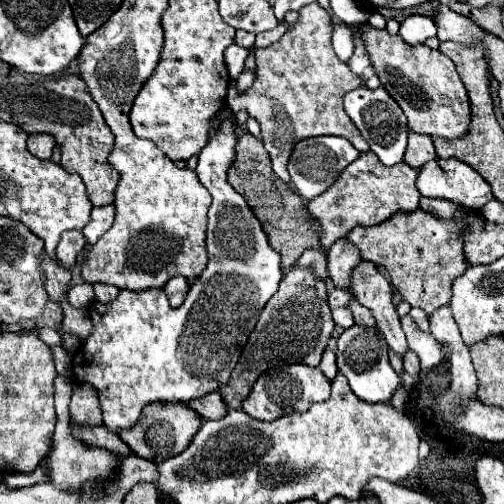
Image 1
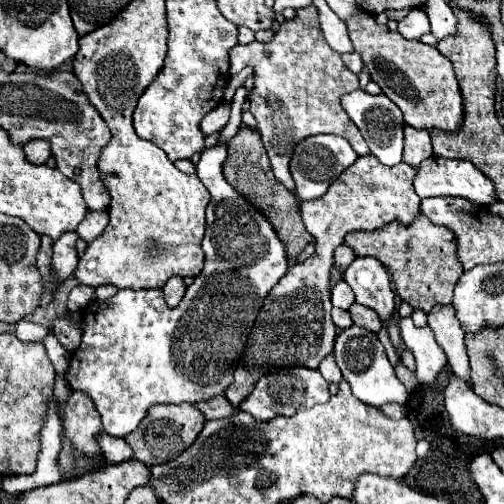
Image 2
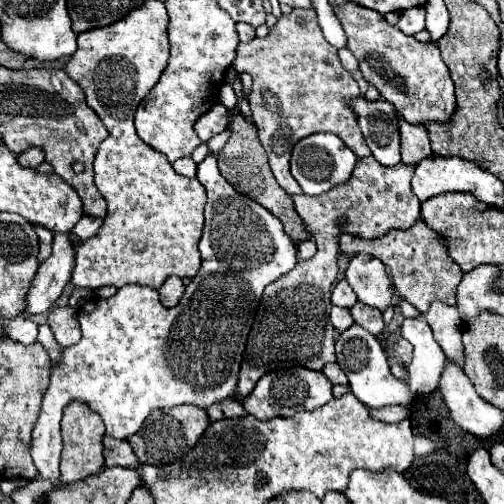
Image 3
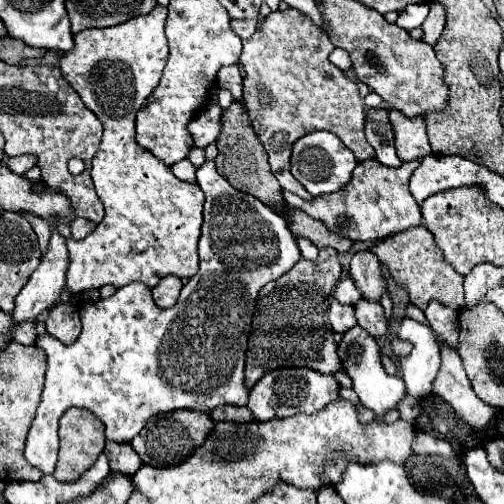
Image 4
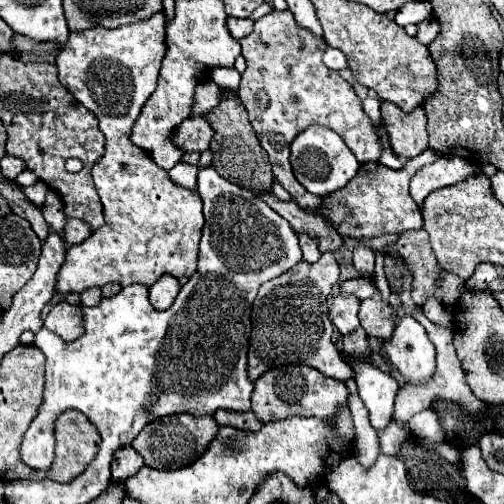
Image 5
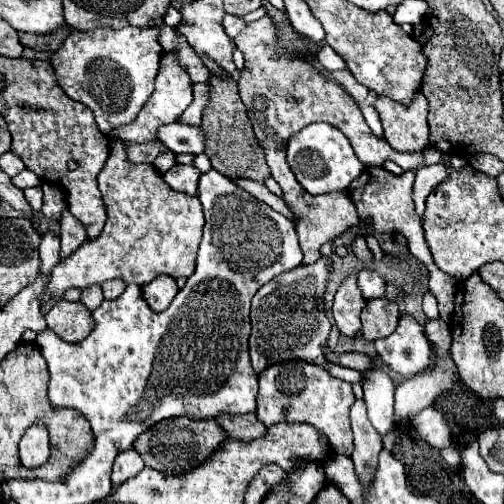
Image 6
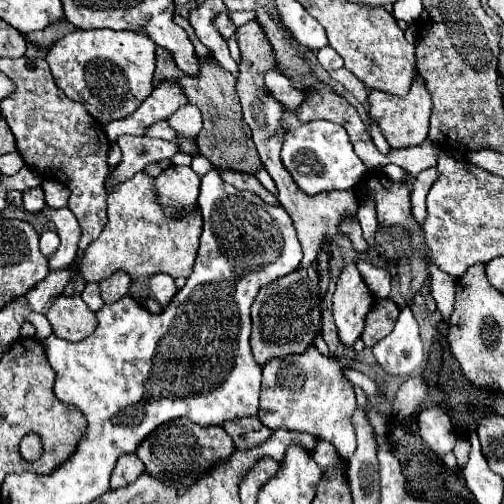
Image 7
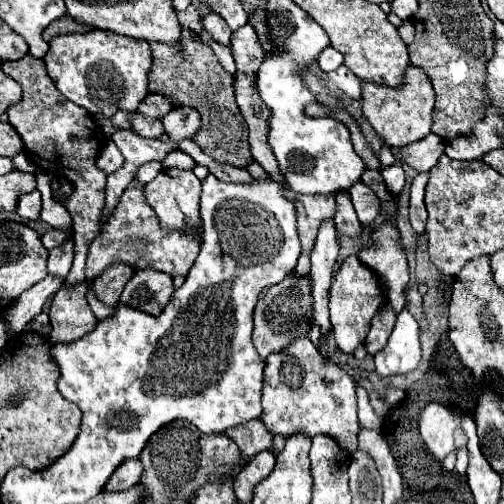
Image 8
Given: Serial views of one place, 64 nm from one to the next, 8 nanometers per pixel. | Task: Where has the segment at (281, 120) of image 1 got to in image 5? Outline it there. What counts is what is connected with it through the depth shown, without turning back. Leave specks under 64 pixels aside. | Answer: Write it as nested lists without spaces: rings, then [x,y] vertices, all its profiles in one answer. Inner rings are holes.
[[[270,12],[266,14],[264,18],[256,20],[254,22],[254,30],[240,38],[238,40],[240,46],[242,46],[242,56],[246,58],[246,70],[242,72],[242,80],[240,80],[240,88],[238,88],[238,96],[242,100],[242,104],[246,106],[248,110],[248,116],[250,116],[250,122],[254,126],[254,132],[262,144],[262,148],[266,150],[268,154],[268,160],[272,164],[272,172],[274,172],[274,178],[276,182],[280,182],[288,194],[292,196],[292,200],[304,208],[306,212],[310,214],[320,214],[320,206],[324,202],[324,198],[320,196],[312,196],[308,194],[302,184],[294,178],[292,174],[292,168],[290,168],[290,162],[288,162],[288,156],[290,156],[290,144],[292,140],[308,126],[312,124],[322,124],[322,126],[328,126],[332,128],[334,132],[338,132],[346,146],[354,152],[354,156],[358,158],[358,162],[366,164],[366,162],[378,162],[380,160],[380,152],[382,152],[382,146],[380,146],[380,140],[374,132],[374,126],[370,122],[370,118],[364,114],[362,110],[362,102],[360,98],[354,94],[354,88],[342,80],[338,76],[338,72],[334,70],[328,70],[322,62],[322,52],[324,48],[328,46],[322,38],[316,38],[312,32],[300,28],[292,16],[292,12]],[[200,116],[200,118],[188,118],[182,122],[182,126],[172,134],[172,140],[176,146],[180,146],[184,152],[204,152],[208,150],[208,144],[212,140],[214,132],[210,124]]]

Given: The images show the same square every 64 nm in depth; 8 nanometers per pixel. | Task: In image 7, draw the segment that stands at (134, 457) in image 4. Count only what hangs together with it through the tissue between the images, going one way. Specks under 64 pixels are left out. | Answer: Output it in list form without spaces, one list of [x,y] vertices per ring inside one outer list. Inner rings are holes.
[[[124,454],[120,456],[114,472],[112,472],[112,478],[110,478],[110,488],[124,488],[128,484],[132,484],[140,474],[144,472],[144,464],[140,462],[140,458],[136,454]]]

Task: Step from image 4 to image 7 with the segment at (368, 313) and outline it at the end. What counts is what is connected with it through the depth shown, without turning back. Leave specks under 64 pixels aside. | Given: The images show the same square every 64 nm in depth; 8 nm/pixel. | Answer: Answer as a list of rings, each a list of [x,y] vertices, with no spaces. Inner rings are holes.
[[[376,300],[374,308],[370,310],[370,314],[366,318],[366,328],[362,334],[366,348],[376,346],[380,342],[380,338],[384,338],[392,332],[398,314],[400,314],[400,310],[392,300]]]

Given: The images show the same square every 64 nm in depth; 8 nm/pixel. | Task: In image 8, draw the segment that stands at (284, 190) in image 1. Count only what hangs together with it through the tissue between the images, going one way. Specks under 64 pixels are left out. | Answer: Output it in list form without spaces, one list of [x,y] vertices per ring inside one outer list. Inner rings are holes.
[[[182,26],[180,44],[150,44],[152,50],[152,68],[148,74],[148,90],[150,94],[166,94],[172,100],[174,108],[194,108],[200,112],[200,130],[192,136],[192,140],[214,160],[226,162],[238,168],[244,168],[252,162],[250,146],[248,146],[248,126],[240,116],[240,110],[232,92],[232,74],[228,74],[212,48],[204,44],[198,34],[194,34],[188,26]]]

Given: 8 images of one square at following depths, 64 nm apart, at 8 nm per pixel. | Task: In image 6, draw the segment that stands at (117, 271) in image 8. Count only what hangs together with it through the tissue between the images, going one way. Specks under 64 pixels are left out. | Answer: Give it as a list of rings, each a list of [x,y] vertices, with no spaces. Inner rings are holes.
[[[108,280],[102,284],[102,290],[104,290],[104,298],[106,300],[112,300],[112,298],[118,298],[122,292],[124,292],[126,284],[122,280]]]

